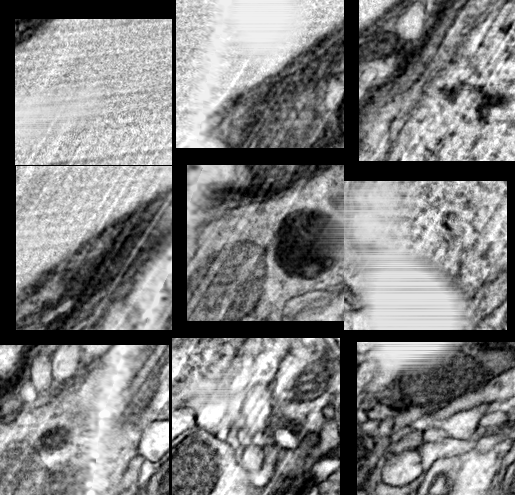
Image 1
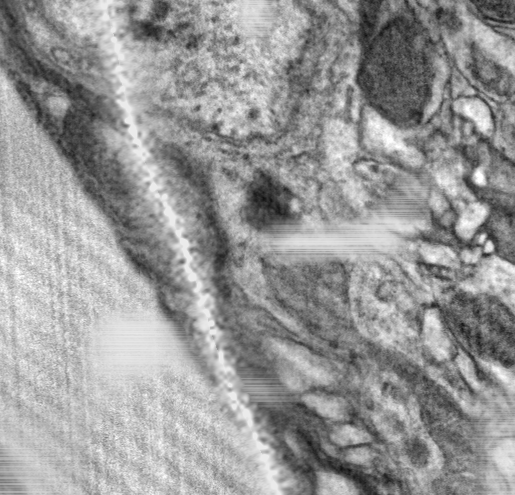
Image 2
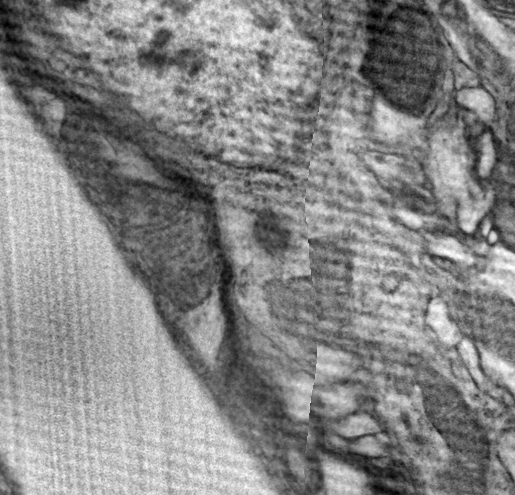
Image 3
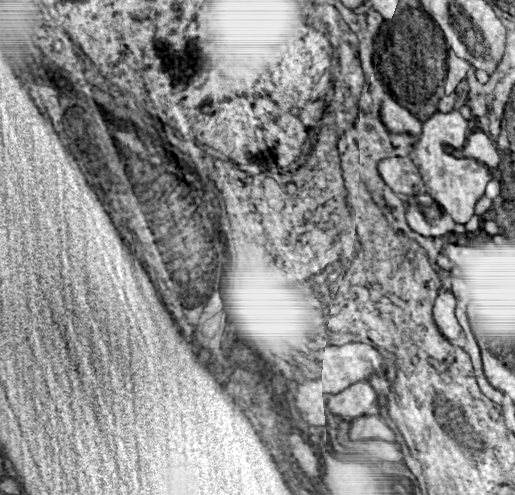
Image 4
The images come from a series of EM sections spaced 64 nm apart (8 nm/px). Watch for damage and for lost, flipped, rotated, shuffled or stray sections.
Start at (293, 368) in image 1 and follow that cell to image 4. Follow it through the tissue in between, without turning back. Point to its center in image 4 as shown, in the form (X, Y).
(426, 217)

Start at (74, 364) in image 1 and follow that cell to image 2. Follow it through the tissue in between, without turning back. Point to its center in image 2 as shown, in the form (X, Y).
(342, 435)

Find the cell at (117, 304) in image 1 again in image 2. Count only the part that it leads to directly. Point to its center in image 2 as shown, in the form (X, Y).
(330, 407)

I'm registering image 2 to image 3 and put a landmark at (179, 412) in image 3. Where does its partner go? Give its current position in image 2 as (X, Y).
(183, 403)

